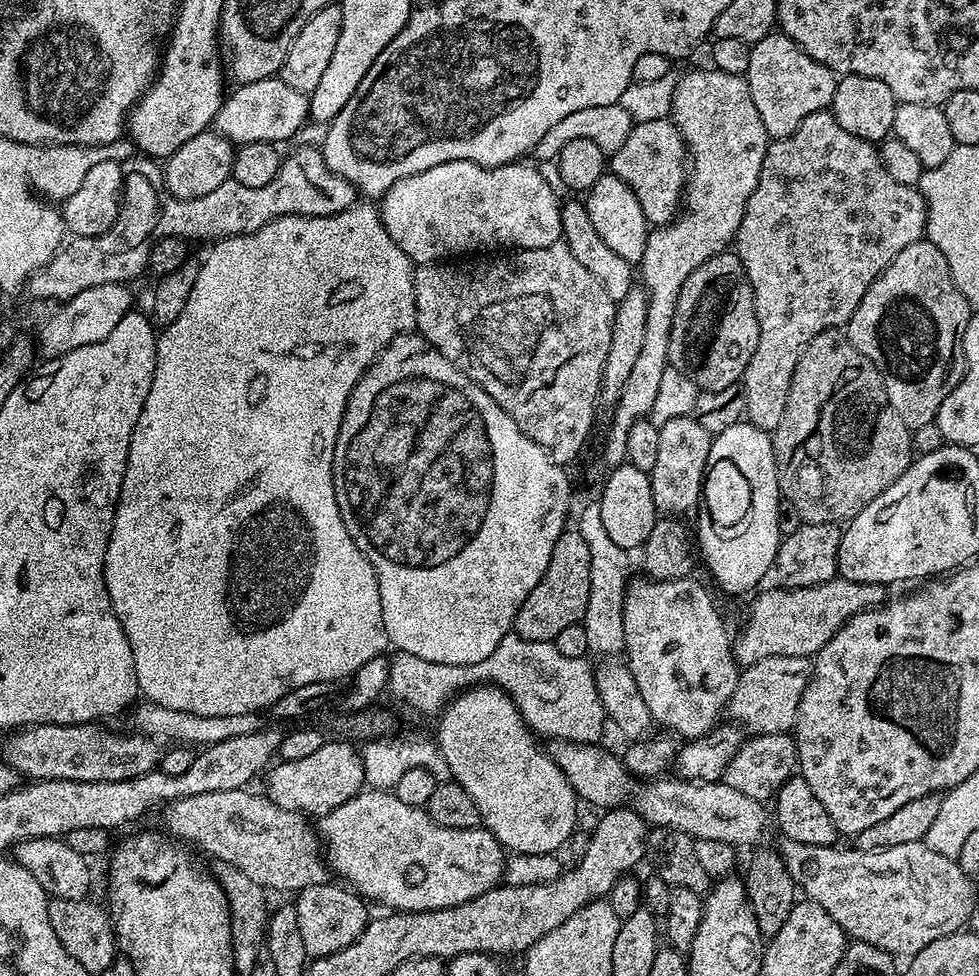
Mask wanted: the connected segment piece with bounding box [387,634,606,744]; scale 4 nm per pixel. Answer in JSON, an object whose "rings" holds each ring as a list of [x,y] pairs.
{"rings":[[[509,634],[498,642],[498,650],[477,664],[450,666],[426,662],[415,654],[396,652],[388,661],[387,691],[393,692],[416,712],[439,713],[453,698],[461,695],[471,684],[491,686],[509,696],[520,711],[520,717],[533,733],[542,732],[546,738],[572,740],[576,744],[595,744],[606,725],[604,707],[598,698],[596,673],[585,658],[566,658],[558,654],[555,643],[543,640],[523,640]]]}

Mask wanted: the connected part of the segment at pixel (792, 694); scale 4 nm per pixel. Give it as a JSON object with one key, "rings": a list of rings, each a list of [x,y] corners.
{"rings":[[[771,656],[762,658],[762,662],[747,665],[734,686],[734,694],[728,699],[727,715],[732,715],[730,717],[735,723],[752,734],[791,733],[796,726],[798,702],[802,702],[802,694],[808,685],[809,675],[810,664],[803,656]]]}

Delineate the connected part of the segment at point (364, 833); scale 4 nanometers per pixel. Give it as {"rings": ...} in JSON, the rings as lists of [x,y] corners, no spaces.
{"rings":[[[365,790],[350,798],[350,802],[342,802],[338,810],[319,817],[318,835],[327,863],[335,875],[337,872],[341,876],[341,881],[351,885],[361,897],[373,896],[385,904],[385,909],[397,912],[425,912],[465,904],[497,887],[504,874],[505,849],[487,828],[440,828],[423,807],[400,802],[392,790]]]}

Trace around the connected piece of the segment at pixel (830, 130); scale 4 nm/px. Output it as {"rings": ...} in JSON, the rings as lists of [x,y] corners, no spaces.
{"rings":[[[831,111],[810,114],[810,118],[806,118],[806,122],[798,126],[798,130],[794,130],[794,134],[769,143],[766,158],[762,158],[762,174],[758,178],[758,186],[754,186],[754,194],[750,194],[746,202],[746,210],[742,214],[742,222],[738,226],[734,241],[734,251],[746,270],[746,278],[754,294],[754,310],[758,314],[758,347],[755,348],[754,358],[750,358],[742,377],[746,394],[744,414],[747,423],[769,434],[775,432],[778,422],[782,422],[786,398],[790,394],[790,382],[794,378],[794,370],[804,348],[813,340],[823,337],[827,328],[843,329],[854,310],[858,310],[858,302],[862,302],[866,290],[870,290],[870,286],[884,273],[886,266],[890,266],[890,262],[894,262],[894,258],[898,258],[898,254],[902,254],[902,250],[906,250],[910,242],[925,239],[927,227],[928,207],[919,187],[911,188],[902,186],[902,182],[894,182],[894,178],[886,174],[886,166],[882,166],[877,145],[873,141],[850,134],[850,130],[842,130]]]}

